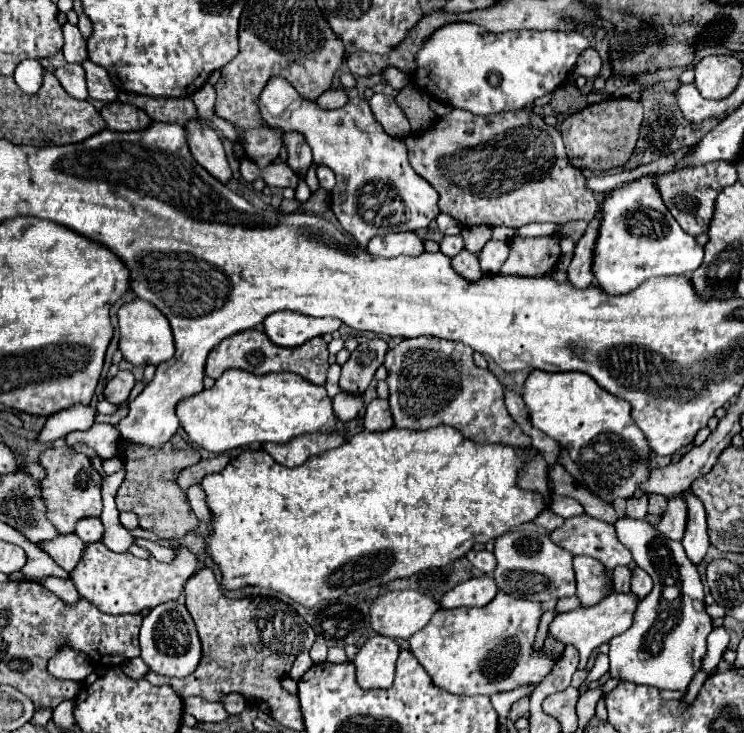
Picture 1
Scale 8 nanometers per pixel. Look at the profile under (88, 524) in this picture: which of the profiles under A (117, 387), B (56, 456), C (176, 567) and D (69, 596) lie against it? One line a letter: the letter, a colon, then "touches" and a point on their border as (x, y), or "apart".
A: apart
B: touches (81, 520)
C: touches (93, 542)
D: apart

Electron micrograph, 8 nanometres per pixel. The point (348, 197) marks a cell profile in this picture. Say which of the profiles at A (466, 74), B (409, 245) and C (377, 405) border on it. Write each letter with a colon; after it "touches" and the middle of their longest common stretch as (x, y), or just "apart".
A: apart
B: touches (390, 233)
C: apart

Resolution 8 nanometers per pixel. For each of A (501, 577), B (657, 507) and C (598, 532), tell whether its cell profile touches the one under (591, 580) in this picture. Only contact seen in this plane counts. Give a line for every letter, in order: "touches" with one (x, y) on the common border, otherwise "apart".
A: touches (574, 575)
B: apart
C: touches (596, 558)

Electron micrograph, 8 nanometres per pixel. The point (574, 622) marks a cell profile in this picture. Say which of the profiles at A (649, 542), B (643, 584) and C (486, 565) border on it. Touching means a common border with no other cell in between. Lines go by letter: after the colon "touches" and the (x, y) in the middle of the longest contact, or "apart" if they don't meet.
A: touches (630, 625)
B: touches (636, 594)
C: apart

